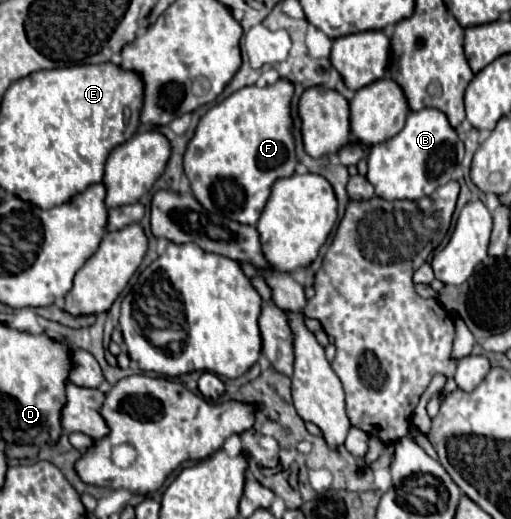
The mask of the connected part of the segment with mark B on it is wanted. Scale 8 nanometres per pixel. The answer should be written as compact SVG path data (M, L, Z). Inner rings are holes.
M435 108L411 112L399 134L391 140L371 146L367 156L367 180L375 188L375 196L385 200L419 200L429 196L435 188L451 180L451 172L463 160L463 142L447 116Z

